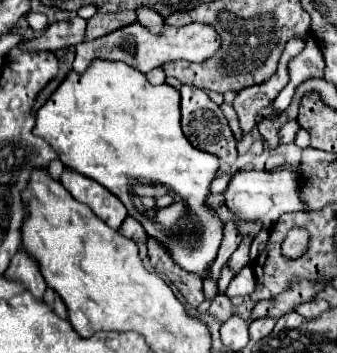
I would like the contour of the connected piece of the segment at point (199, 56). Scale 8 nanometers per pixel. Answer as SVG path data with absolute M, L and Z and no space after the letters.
M134 21L126 27L120 27L100 39L94 41L84 41L76 45L76 61L74 61L74 69L78 73L82 73L90 59L110 59L110 61L124 61L130 67L148 73L154 67L160 67L164 63L170 61L178 61L178 59L186 59L186 61L196 61L202 63L206 59L210 59L221 46L221 38L211 25L204 23L190 23L184 27L172 27L172 25L164 25L162 33L154 35L148 27L144 27L140 21Z

